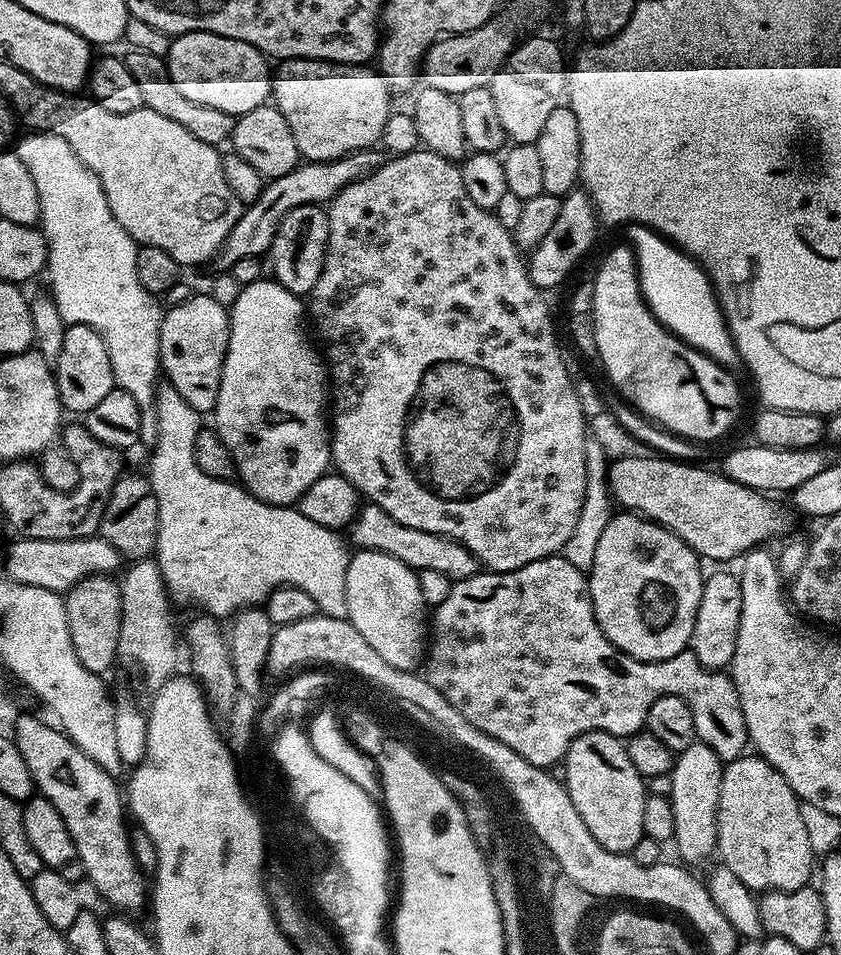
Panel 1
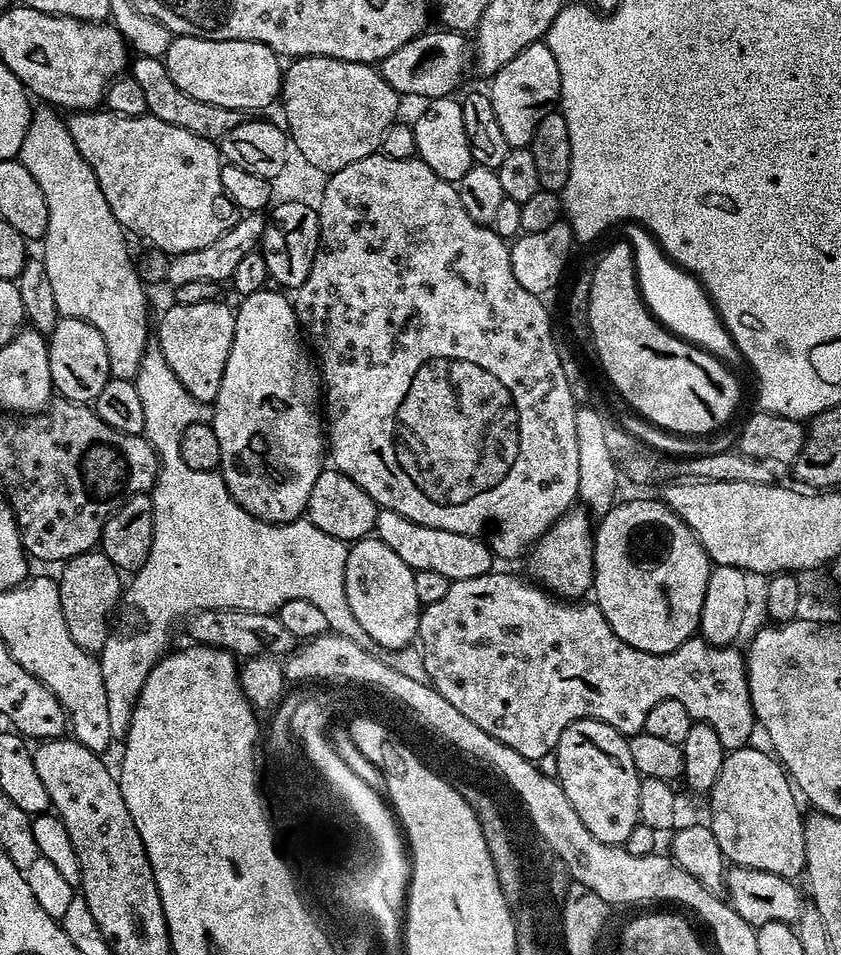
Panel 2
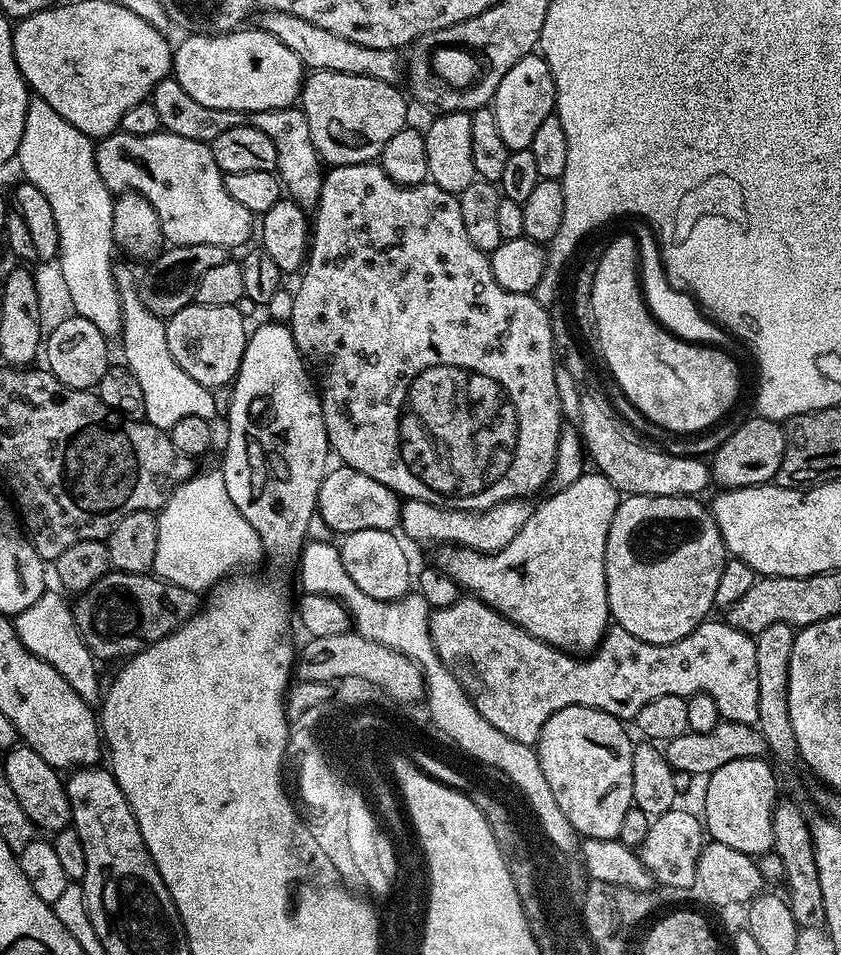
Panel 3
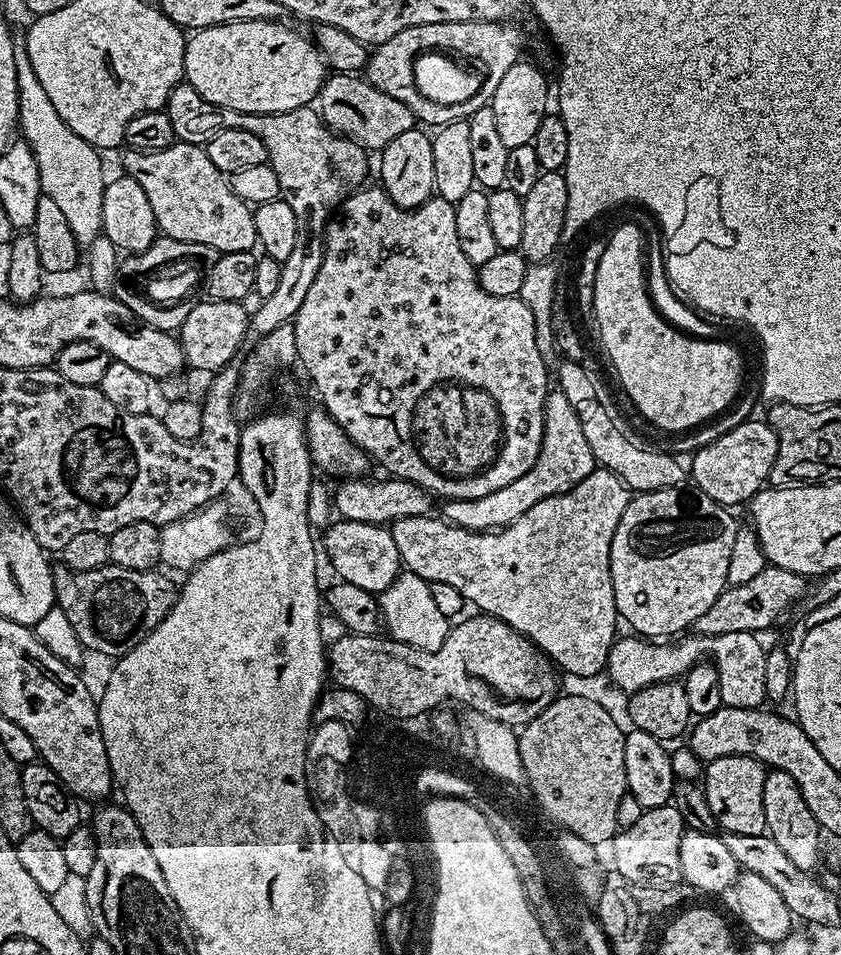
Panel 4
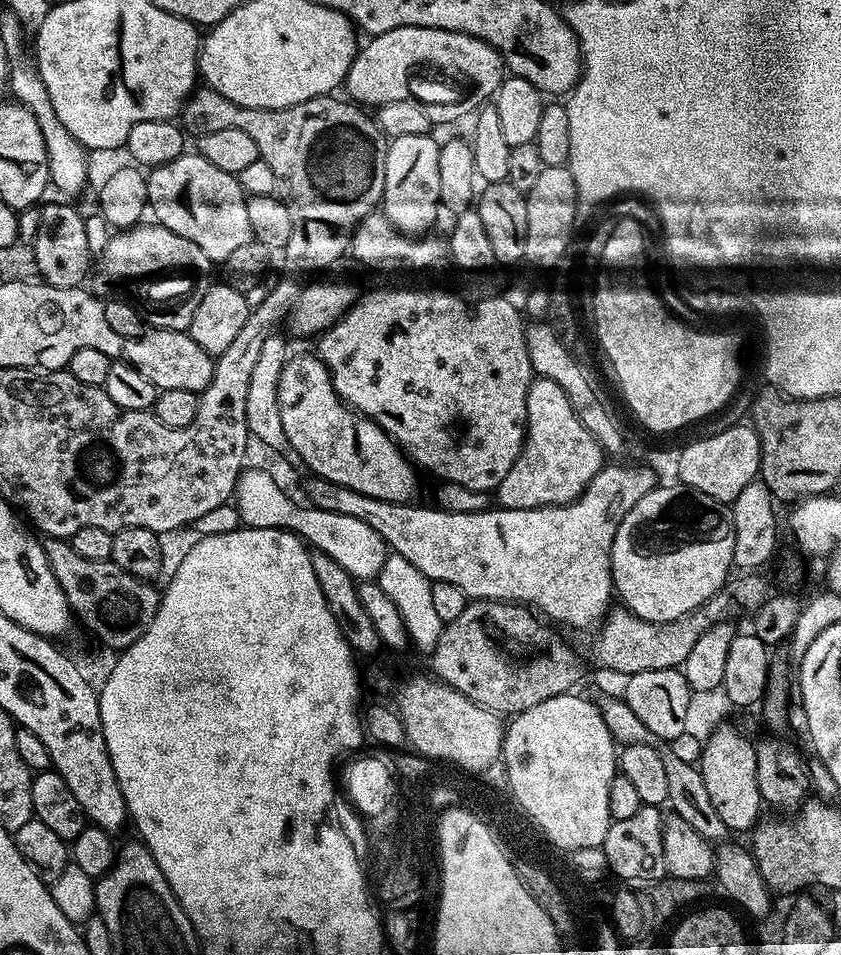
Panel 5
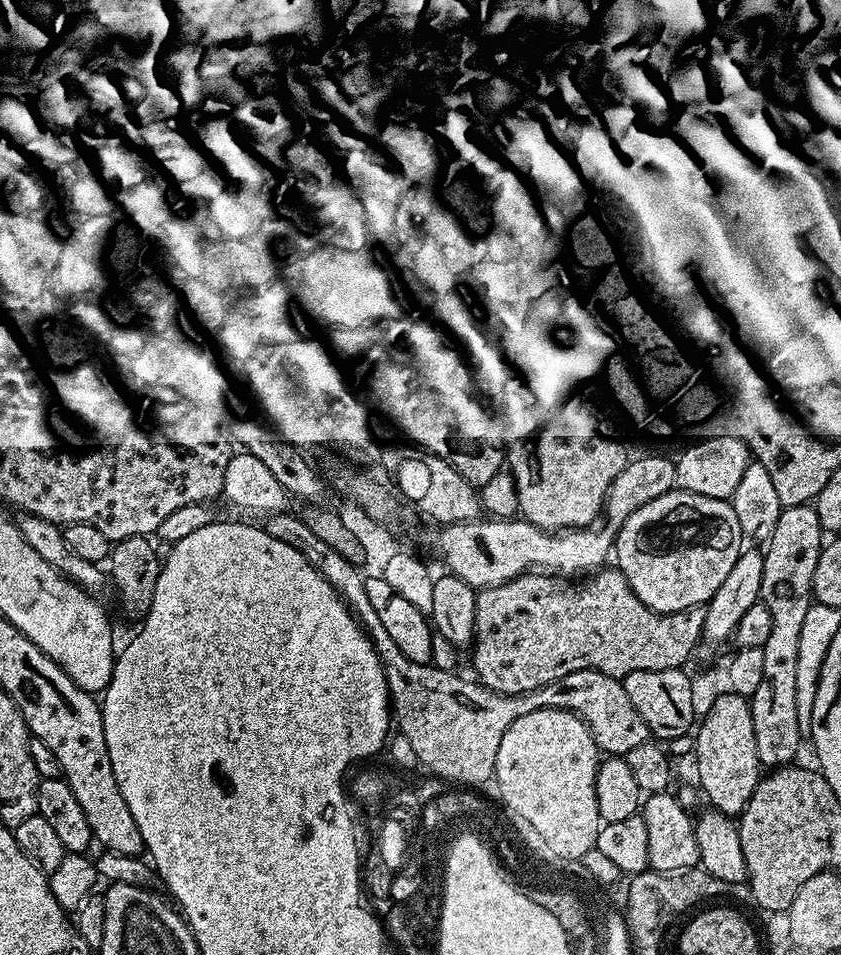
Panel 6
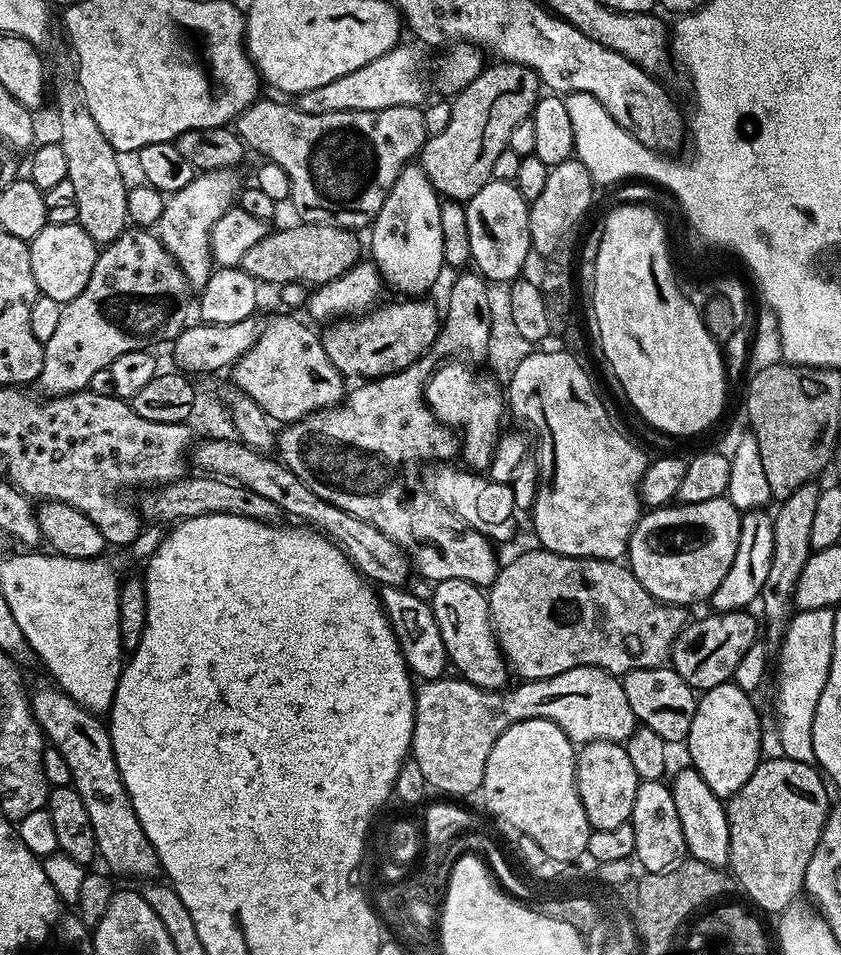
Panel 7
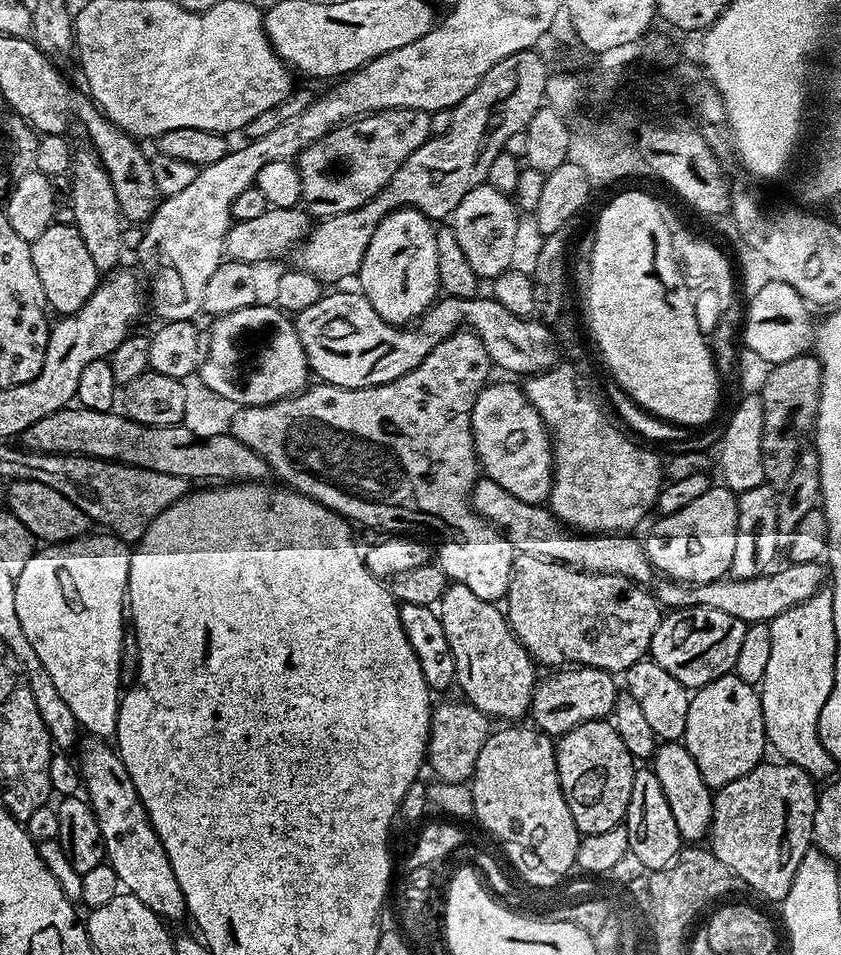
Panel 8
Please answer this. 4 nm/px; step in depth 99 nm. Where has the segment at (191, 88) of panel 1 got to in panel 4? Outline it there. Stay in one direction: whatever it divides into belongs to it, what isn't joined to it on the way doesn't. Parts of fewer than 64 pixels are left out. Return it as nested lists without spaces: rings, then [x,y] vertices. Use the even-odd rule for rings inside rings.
[[[255,20],[254,22],[230,22],[229,24],[212,24],[209,28],[195,29],[187,37],[184,45],[184,75],[183,79],[199,96],[206,98],[206,102],[215,108],[229,108],[239,112],[289,112],[299,108],[307,108],[319,97],[320,87],[326,79],[326,61],[320,55],[320,49],[311,39],[299,36],[292,28],[287,28],[287,23],[278,20]]]

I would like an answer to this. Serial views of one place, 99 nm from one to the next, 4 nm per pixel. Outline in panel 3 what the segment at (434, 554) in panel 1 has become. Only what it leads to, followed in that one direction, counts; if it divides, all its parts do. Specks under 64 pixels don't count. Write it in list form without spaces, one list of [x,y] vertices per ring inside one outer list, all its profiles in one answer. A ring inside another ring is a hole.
[[[527,499],[507,500],[487,508],[485,512],[463,512],[439,508],[430,502],[404,500],[400,505],[399,531],[404,531],[416,544],[455,546],[475,552],[497,552],[514,542],[518,530],[526,526],[530,504]]]

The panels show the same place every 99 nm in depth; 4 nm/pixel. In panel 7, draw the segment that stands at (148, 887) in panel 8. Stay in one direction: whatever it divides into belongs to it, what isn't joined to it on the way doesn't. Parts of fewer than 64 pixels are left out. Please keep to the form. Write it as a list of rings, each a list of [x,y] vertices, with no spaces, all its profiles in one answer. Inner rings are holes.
[[[55,686],[40,688],[36,693],[33,691],[30,703],[32,717],[39,722],[40,731],[50,741],[51,747],[57,748],[62,758],[66,758],[66,766],[70,766],[71,787],[82,794],[82,803],[90,813],[99,859],[104,859],[113,868],[113,873],[121,872],[124,876],[139,878],[155,877],[161,871],[160,859],[150,838],[146,838],[146,830],[142,830],[142,822],[138,822],[138,814],[122,782],[105,721],[99,715],[86,711],[74,702],[74,698]]]

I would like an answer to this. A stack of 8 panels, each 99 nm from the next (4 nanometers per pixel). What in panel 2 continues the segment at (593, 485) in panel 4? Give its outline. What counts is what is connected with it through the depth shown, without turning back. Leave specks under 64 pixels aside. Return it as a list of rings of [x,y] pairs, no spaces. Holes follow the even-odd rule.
[[[576,506],[559,516],[546,530],[546,534],[536,541],[531,549],[533,581],[539,582],[553,596],[569,602],[579,601],[592,592],[592,541],[594,520],[583,507]]]

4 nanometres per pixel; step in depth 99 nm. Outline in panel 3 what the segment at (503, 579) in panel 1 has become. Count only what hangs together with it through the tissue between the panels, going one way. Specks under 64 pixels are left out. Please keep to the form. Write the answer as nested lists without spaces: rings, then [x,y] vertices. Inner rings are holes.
[[[471,594],[455,600],[450,606],[435,609],[428,618],[430,622],[430,642],[434,644],[438,658],[443,662],[445,669],[455,674],[460,683],[463,684],[464,691],[472,697],[472,705],[478,710],[478,714],[482,714],[482,718],[486,718],[486,722],[490,722],[490,726],[494,726],[494,730],[502,730],[502,734],[506,734],[506,738],[514,738],[514,742],[531,745],[535,745],[536,739],[540,737],[542,726],[546,726],[546,722],[551,716],[566,706],[597,708],[606,714],[617,716],[621,722],[632,722],[635,721],[638,710],[642,710],[642,706],[646,706],[646,702],[654,702],[654,698],[662,698],[663,696],[683,696],[687,698],[697,696],[700,692],[705,692],[710,698],[714,698],[714,706],[718,706],[721,717],[727,723],[758,725],[758,658],[754,658],[755,639],[749,633],[738,630],[723,619],[720,620],[706,619],[690,634],[686,634],[686,638],[678,638],[678,642],[670,642],[669,644],[642,642],[642,638],[634,638],[634,634],[630,634],[624,628],[612,626],[605,632],[603,640],[600,641],[600,647],[581,658],[579,655],[563,652],[560,648],[554,647],[553,644],[547,644],[538,638],[534,638],[525,628],[515,624],[512,620],[507,620],[501,612],[495,612],[491,606],[482,603],[481,600],[477,600]]]

